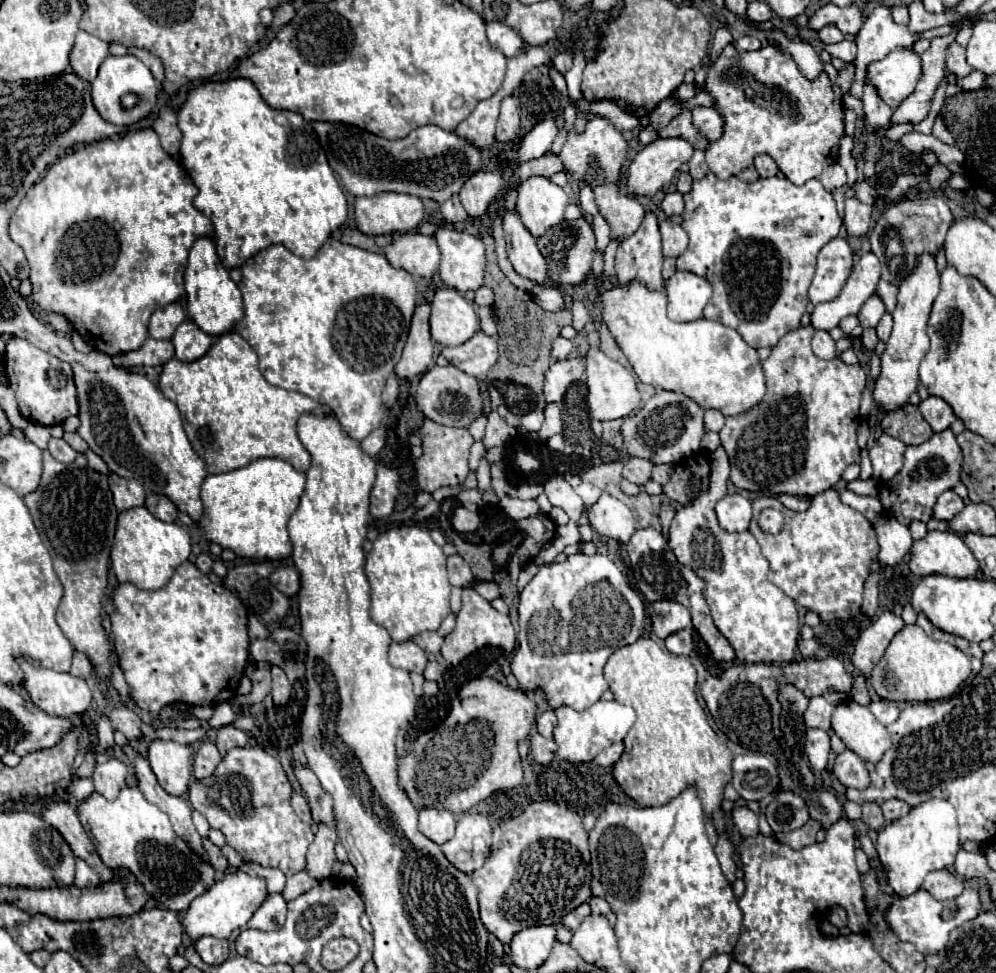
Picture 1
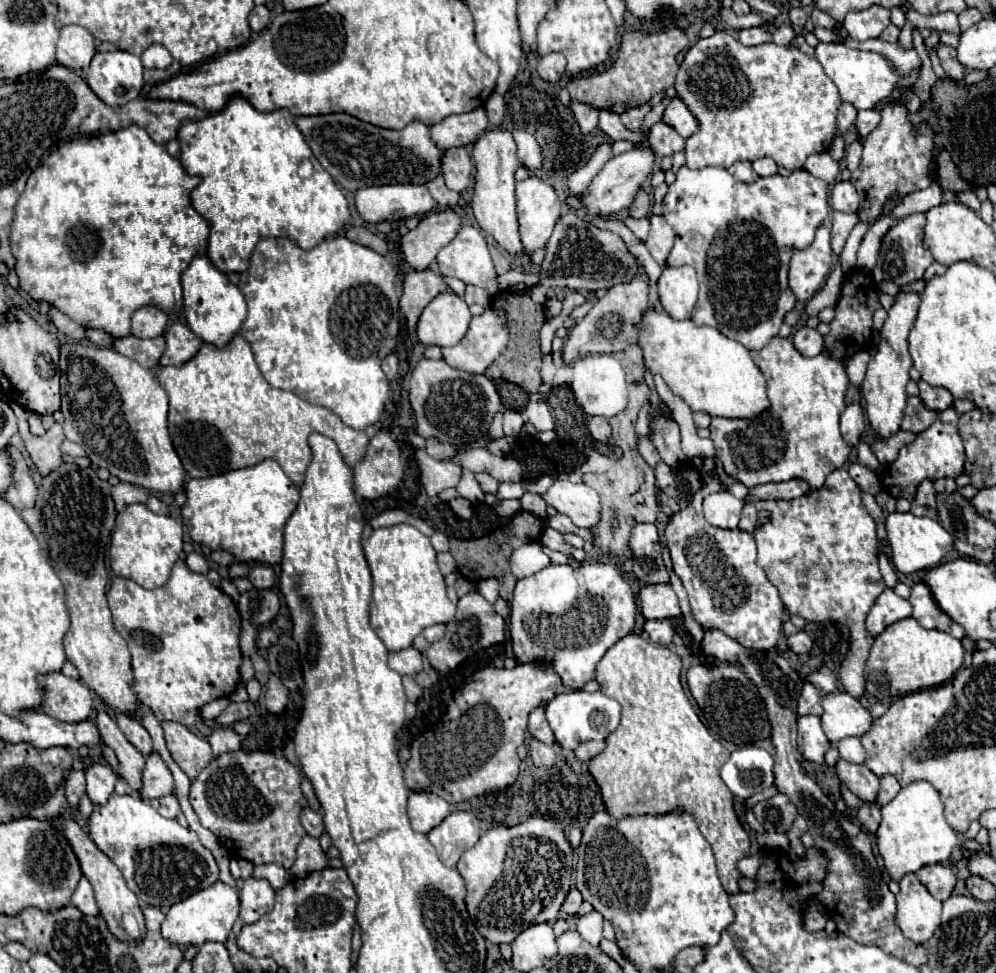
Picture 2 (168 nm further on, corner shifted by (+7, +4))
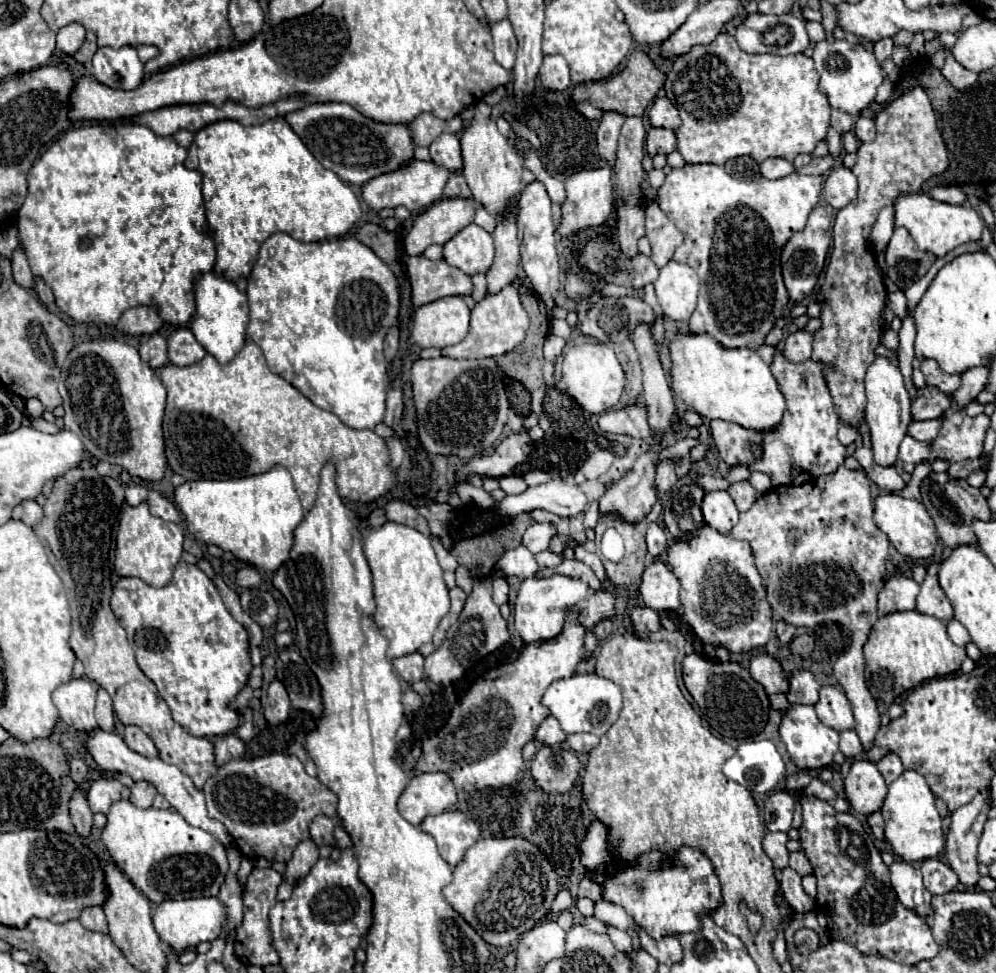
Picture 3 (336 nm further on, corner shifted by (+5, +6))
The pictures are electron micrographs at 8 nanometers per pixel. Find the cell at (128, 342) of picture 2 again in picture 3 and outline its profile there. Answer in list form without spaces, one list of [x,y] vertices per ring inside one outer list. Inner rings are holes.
[[[153,334],[149,340],[145,340],[141,346],[139,346],[139,356],[145,364],[149,364],[153,370],[169,364],[169,358],[167,358],[167,342],[161,334]]]

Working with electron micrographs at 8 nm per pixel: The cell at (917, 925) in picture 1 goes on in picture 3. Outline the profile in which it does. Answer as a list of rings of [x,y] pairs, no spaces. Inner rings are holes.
[[[903,860],[893,862],[889,870],[891,870],[891,884],[893,884],[893,890],[897,892],[899,902],[907,910],[919,914],[921,918],[931,916],[933,912],[931,892],[923,886],[921,874],[915,874],[919,870],[913,864],[903,862]]]

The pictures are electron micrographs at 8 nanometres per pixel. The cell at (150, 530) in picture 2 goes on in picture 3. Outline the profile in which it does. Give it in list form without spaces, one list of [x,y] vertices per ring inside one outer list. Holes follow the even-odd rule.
[[[147,504],[139,506],[124,506],[119,518],[117,530],[117,548],[115,548],[115,572],[119,576],[137,576],[145,580],[153,588],[165,586],[173,568],[179,562],[183,552],[183,528],[175,522],[165,522],[153,516]]]

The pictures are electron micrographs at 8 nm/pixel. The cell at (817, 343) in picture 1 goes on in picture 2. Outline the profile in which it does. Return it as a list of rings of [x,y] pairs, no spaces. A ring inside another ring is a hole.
[[[799,328],[793,336],[793,346],[807,358],[821,354],[821,346],[823,346],[823,336],[815,330],[815,328]]]

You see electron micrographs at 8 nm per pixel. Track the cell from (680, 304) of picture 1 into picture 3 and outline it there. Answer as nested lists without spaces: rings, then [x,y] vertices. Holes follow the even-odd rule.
[[[671,260],[667,266],[659,270],[659,278],[655,280],[655,292],[657,292],[657,302],[663,308],[663,314],[671,320],[689,320],[697,306],[697,292],[699,292],[699,276],[697,272],[687,266]]]

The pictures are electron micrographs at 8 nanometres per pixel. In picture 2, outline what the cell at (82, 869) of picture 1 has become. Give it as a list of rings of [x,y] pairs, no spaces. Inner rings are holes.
[[[83,876],[73,898],[71,898],[71,904],[75,908],[79,908],[85,916],[99,916],[99,908],[95,904],[95,896],[93,896],[93,888],[89,884],[89,880]]]

